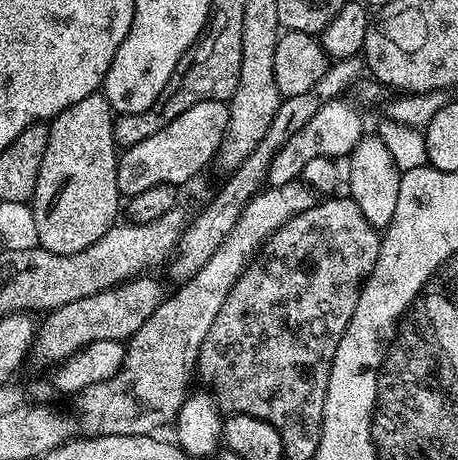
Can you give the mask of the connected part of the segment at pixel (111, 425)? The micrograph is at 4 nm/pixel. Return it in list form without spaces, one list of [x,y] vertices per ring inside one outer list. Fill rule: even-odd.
[[[302,183],[298,188],[286,188],[284,185],[273,188],[265,187],[257,193],[248,205],[242,210],[241,216],[230,230],[225,241],[215,251],[214,256],[206,266],[194,274],[190,279],[179,285],[177,292],[165,295],[164,300],[142,322],[140,329],[126,341],[124,359],[120,362],[120,368],[108,380],[92,384],[78,393],[80,400],[80,428],[85,437],[93,436],[147,436],[159,433],[159,428],[164,428],[175,421],[180,413],[182,402],[190,394],[188,383],[198,372],[198,361],[200,359],[200,347],[210,334],[210,326],[214,326],[214,318],[218,318],[218,310],[222,310],[222,302],[230,294],[234,282],[240,280],[240,275],[249,271],[254,257],[259,253],[263,243],[288,221],[291,216],[298,212],[305,212],[314,203],[313,195],[309,192],[307,185]]]

